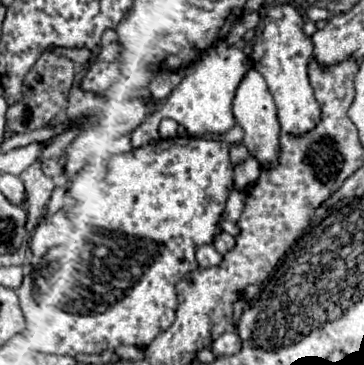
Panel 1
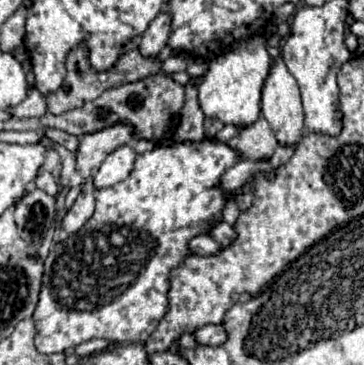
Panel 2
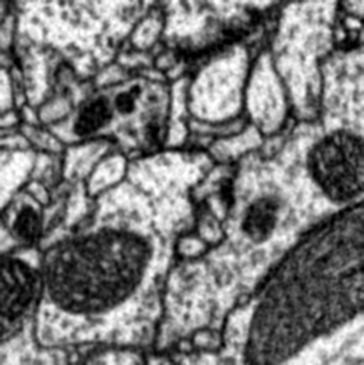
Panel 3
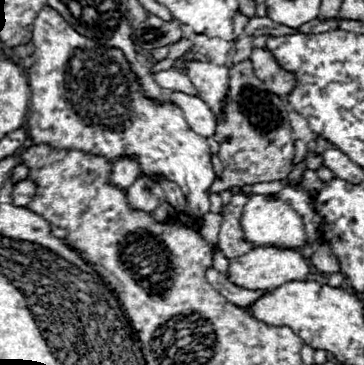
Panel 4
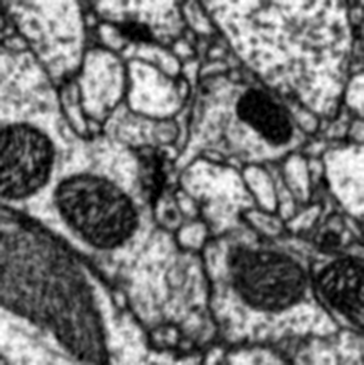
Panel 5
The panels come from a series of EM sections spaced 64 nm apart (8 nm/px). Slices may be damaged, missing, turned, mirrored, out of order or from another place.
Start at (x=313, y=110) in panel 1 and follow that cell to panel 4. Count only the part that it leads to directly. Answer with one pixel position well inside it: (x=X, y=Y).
(x=333, y=322)

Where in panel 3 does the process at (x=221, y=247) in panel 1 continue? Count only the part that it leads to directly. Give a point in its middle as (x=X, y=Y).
(x=208, y=229)

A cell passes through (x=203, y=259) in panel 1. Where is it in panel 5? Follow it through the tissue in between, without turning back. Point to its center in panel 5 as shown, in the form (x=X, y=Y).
(x=194, y=234)

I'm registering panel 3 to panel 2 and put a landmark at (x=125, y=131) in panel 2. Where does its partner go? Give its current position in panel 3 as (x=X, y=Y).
(x=114, y=134)

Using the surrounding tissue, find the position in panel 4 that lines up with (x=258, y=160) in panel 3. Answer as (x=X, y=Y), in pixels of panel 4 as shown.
(x=197, y=259)

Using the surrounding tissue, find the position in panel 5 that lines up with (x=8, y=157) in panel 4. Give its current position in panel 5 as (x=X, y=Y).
(x=196, y=363)

